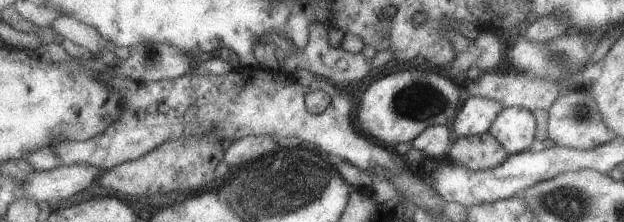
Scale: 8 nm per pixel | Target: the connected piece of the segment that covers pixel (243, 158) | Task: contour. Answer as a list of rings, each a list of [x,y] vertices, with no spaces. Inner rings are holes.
[[[248,136],[232,143],[226,150],[224,161],[228,166],[243,166],[283,148],[276,136]]]

